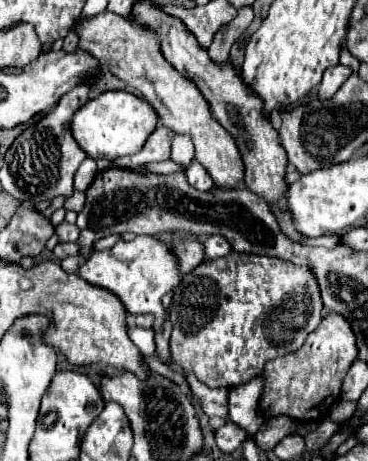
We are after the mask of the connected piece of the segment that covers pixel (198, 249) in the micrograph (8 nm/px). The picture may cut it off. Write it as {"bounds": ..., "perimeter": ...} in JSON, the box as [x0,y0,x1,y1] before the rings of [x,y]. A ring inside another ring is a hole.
{"bounds":[170,236,206,274],"perimeter":[[[186,236],[186,240],[172,242],[170,246],[172,246],[174,254],[178,256],[180,272],[182,272],[182,274],[194,270],[200,262],[206,260],[206,256],[204,256],[204,246],[202,246],[194,236]]]}

